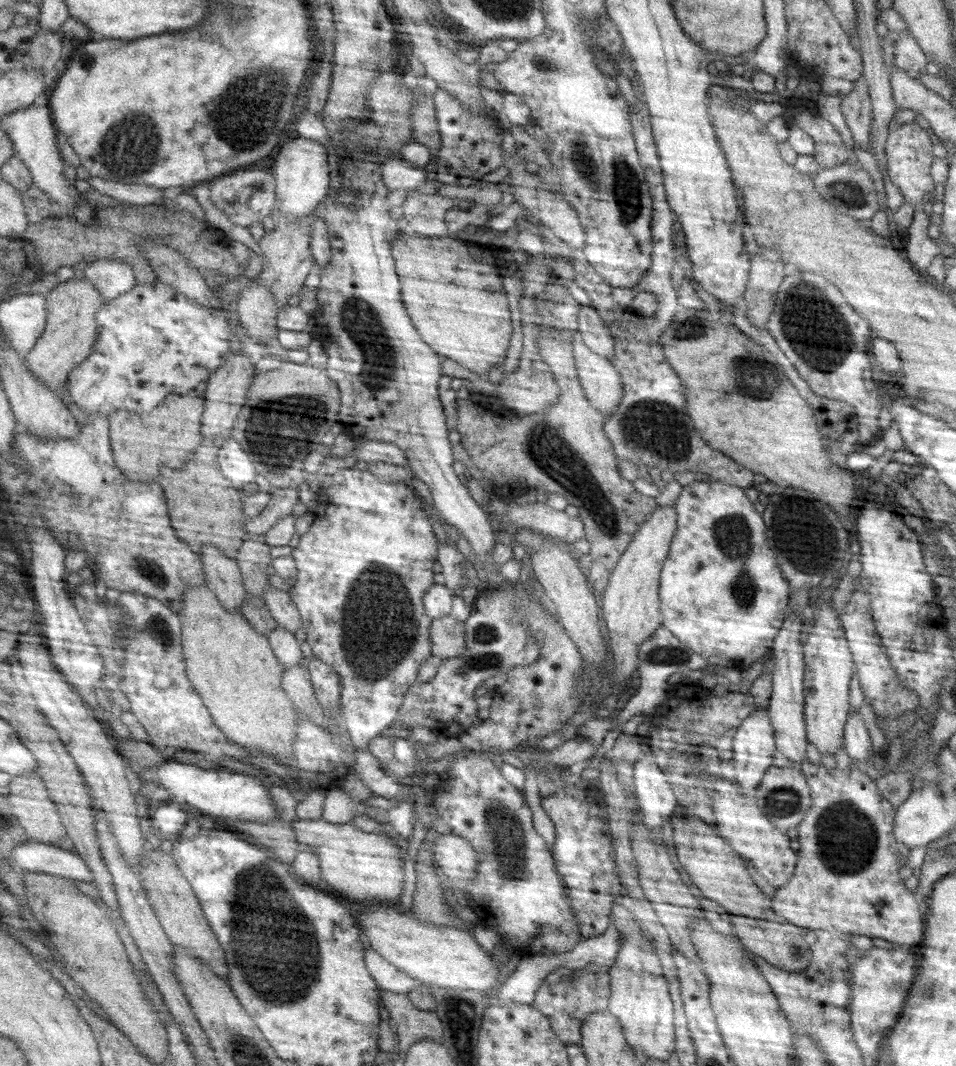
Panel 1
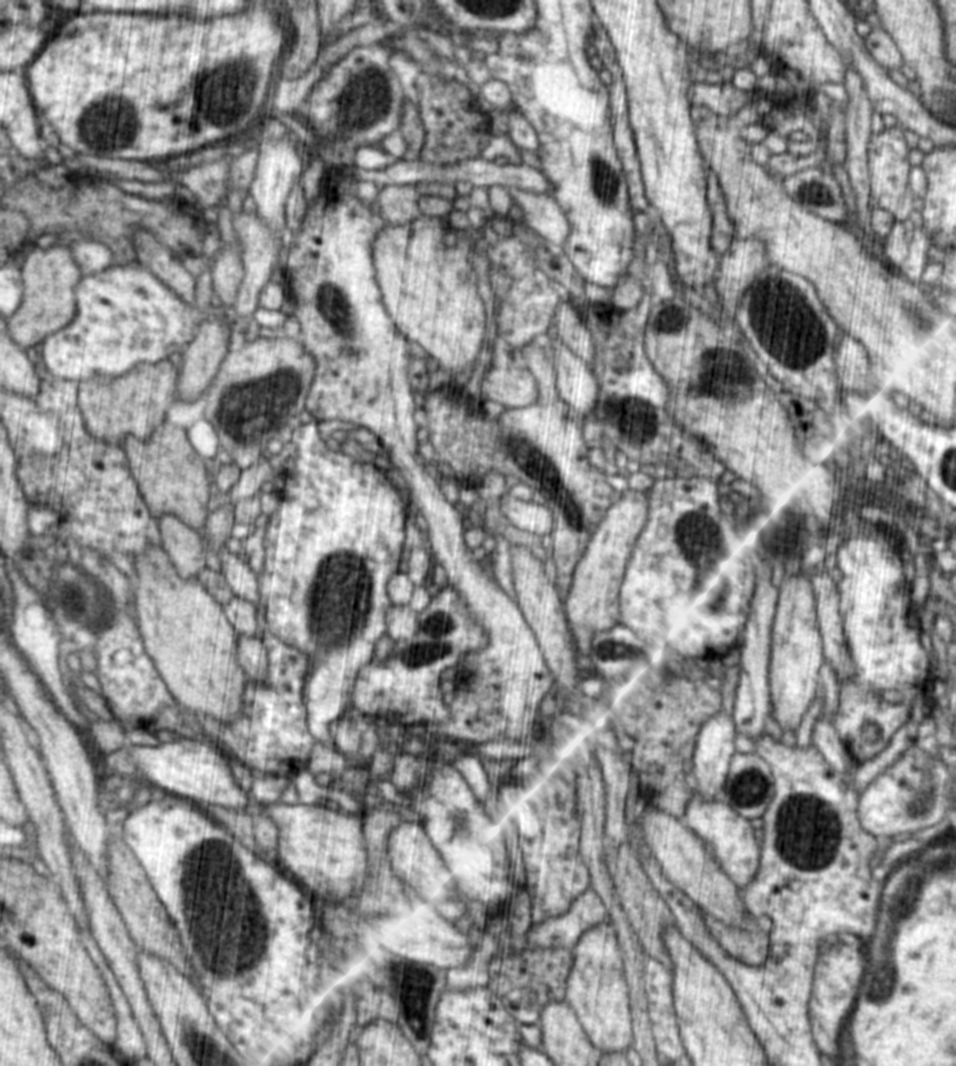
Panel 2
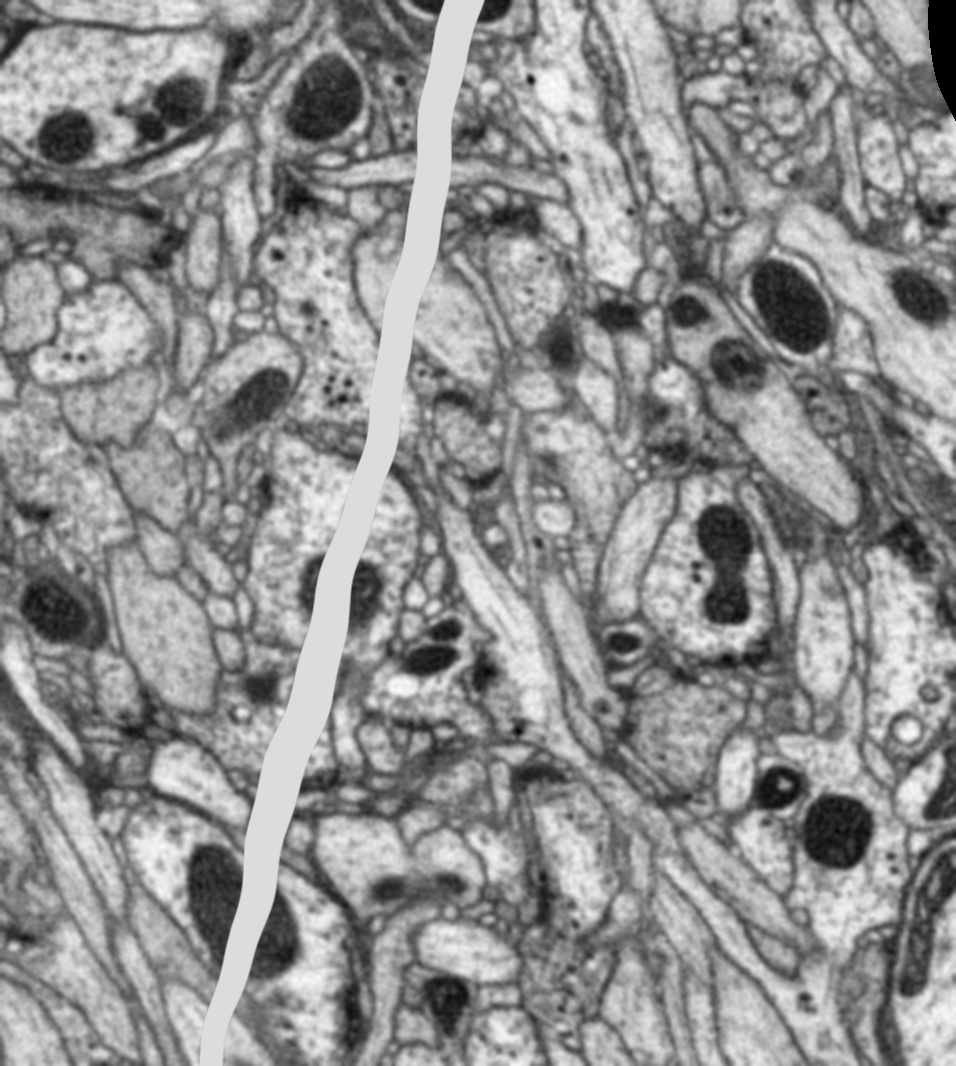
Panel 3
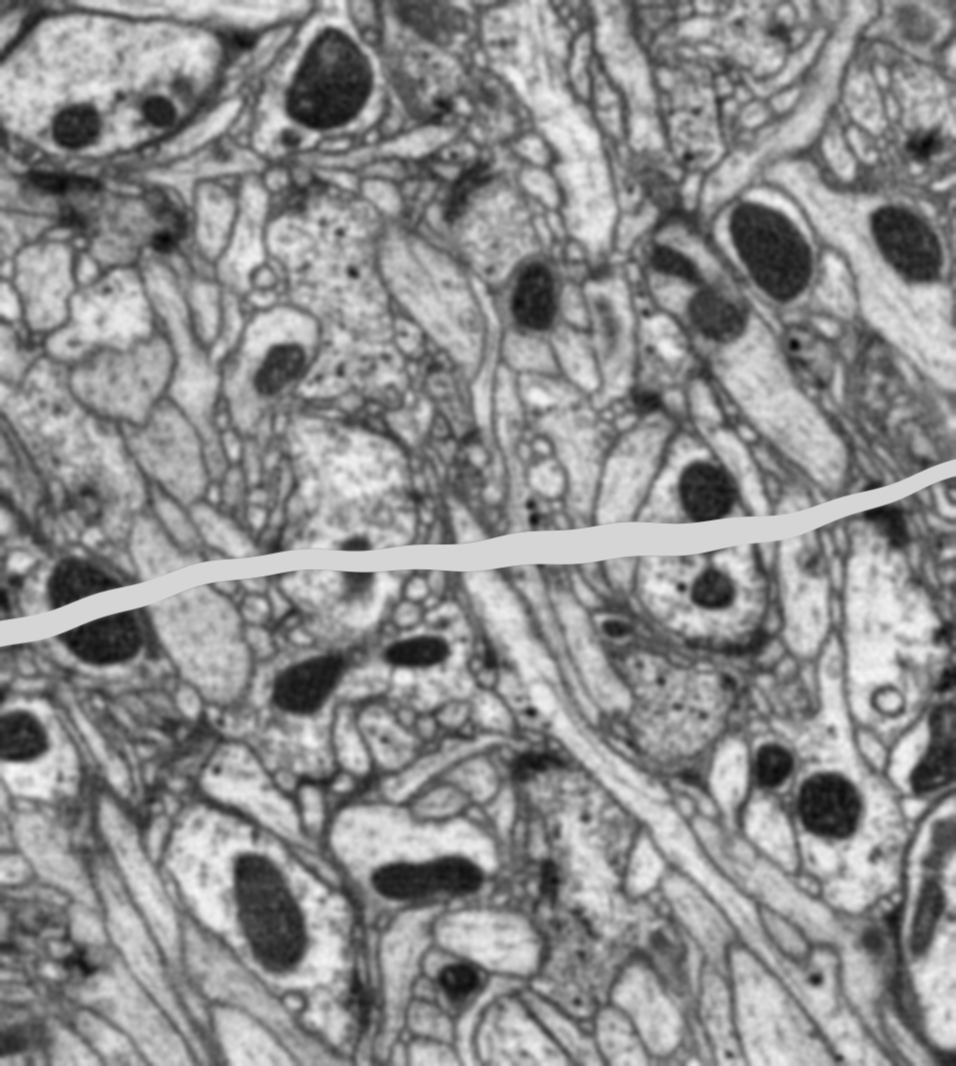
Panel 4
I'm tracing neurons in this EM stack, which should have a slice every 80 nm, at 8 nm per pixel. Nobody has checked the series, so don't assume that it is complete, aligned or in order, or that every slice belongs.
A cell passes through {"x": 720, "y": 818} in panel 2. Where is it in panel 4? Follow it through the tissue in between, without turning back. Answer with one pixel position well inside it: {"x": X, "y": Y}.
{"x": 764, "y": 825}

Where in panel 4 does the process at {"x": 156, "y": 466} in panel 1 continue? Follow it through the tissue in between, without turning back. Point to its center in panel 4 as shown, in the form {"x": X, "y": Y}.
{"x": 126, "y": 386}

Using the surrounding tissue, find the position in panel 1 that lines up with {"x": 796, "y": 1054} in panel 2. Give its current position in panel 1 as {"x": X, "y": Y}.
{"x": 843, "y": 1065}

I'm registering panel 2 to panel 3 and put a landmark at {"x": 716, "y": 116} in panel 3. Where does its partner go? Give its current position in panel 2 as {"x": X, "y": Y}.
{"x": 723, "y": 129}

